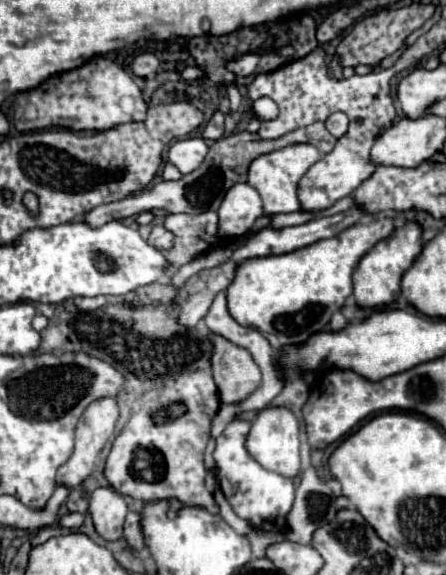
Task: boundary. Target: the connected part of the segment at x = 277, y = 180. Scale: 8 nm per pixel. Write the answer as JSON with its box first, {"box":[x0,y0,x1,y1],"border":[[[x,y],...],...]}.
{"box":[247,144,321,214],"border":[[[291,144],[281,150],[263,154],[255,158],[249,166],[249,176],[247,184],[253,186],[261,200],[263,200],[263,210],[265,214],[279,214],[279,212],[297,212],[299,210],[299,200],[297,200],[297,184],[301,176],[313,166],[315,162],[321,160],[321,154],[315,146],[311,144]]]}

